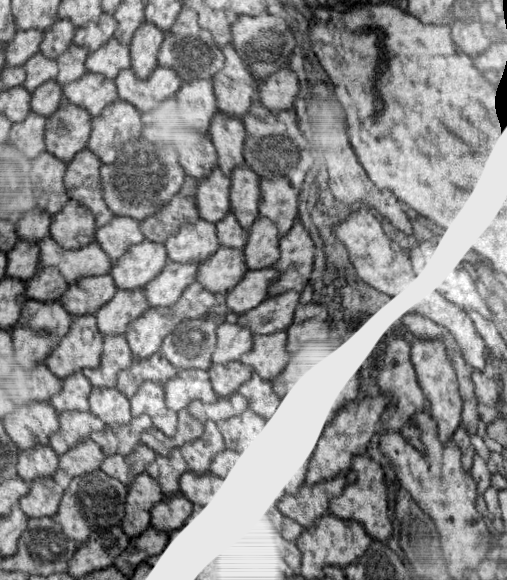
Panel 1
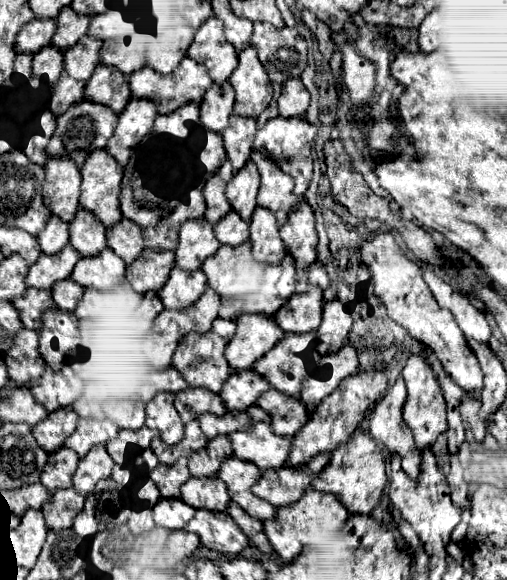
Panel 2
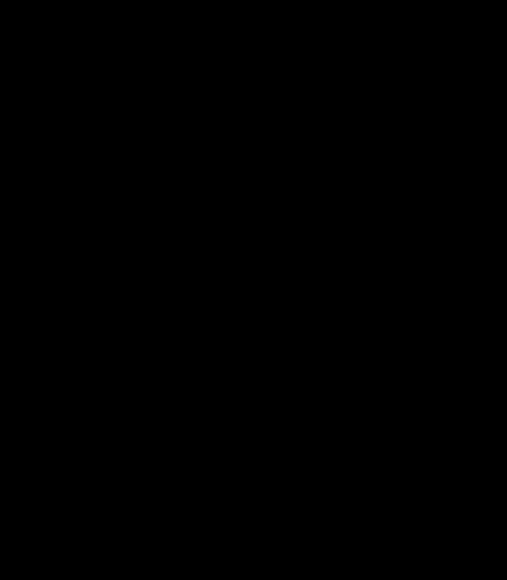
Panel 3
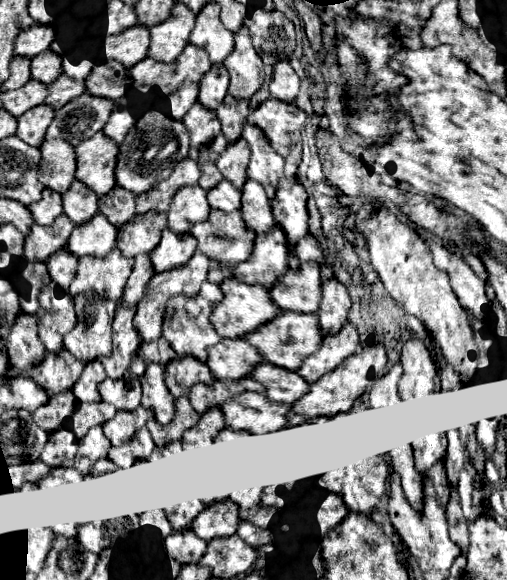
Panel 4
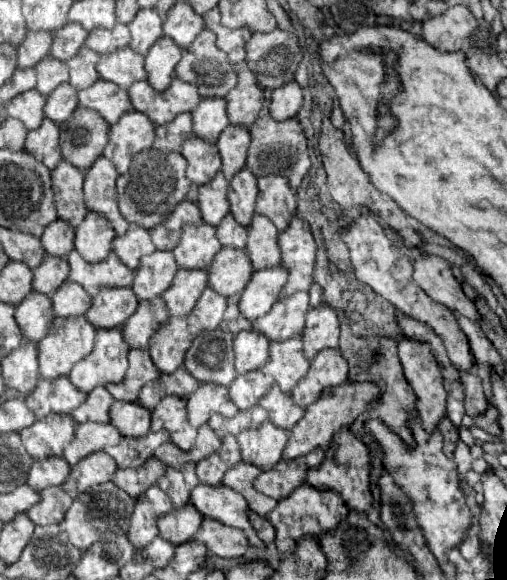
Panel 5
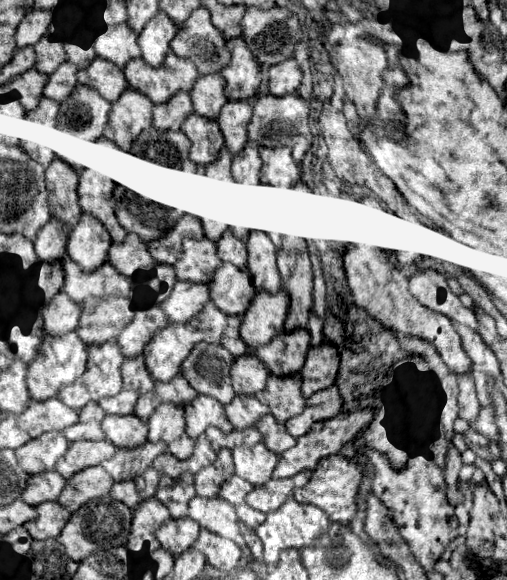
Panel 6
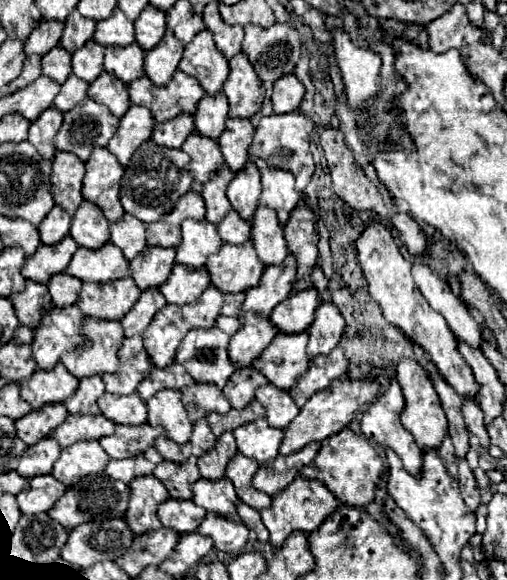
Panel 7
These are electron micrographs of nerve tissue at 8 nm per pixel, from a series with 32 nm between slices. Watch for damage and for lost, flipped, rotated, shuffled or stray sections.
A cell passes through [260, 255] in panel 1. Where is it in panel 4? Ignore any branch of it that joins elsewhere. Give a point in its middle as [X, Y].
[256, 207]

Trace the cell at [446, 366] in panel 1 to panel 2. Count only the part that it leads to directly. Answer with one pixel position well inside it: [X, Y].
[424, 408]

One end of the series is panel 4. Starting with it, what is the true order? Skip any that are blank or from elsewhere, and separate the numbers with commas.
4, 2, 7, 6, 5, 1

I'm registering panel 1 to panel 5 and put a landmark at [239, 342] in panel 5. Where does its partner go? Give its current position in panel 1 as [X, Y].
[222, 332]

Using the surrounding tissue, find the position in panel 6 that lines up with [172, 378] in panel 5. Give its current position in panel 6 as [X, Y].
[169, 388]

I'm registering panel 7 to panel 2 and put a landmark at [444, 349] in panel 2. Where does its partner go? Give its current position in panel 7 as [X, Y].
[439, 357]

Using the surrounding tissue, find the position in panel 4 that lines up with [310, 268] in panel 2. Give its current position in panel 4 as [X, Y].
[303, 246]

